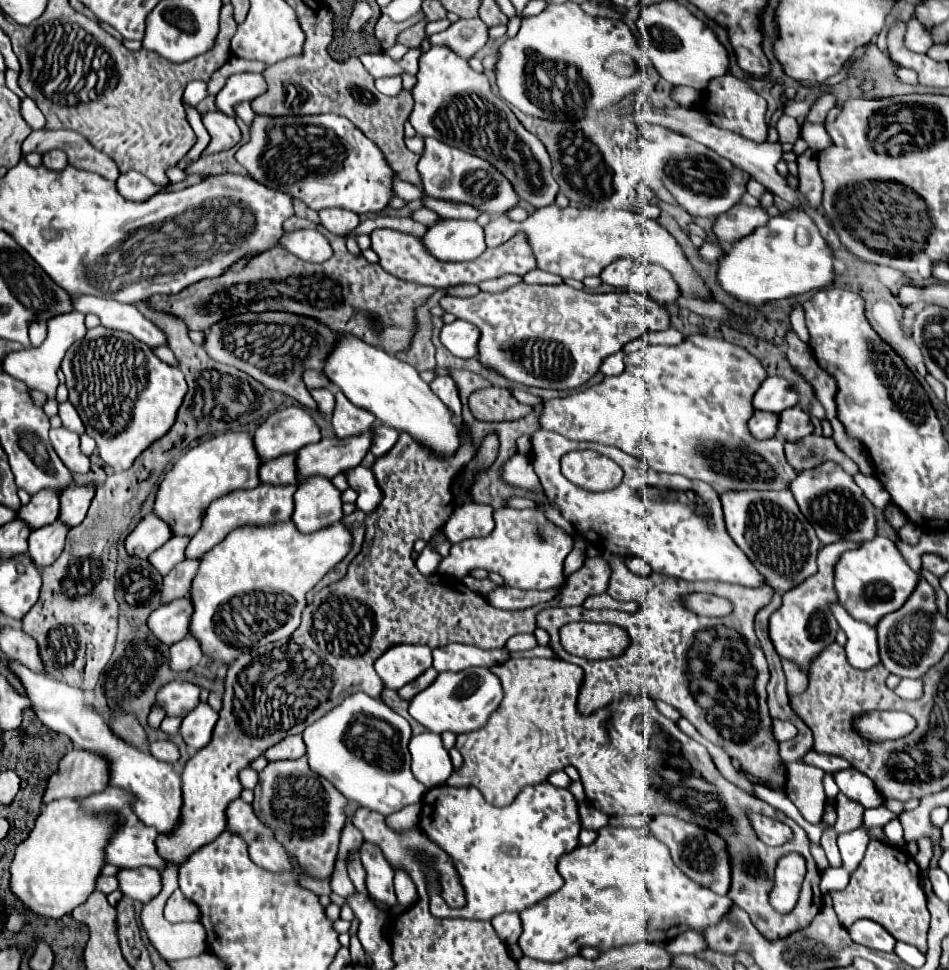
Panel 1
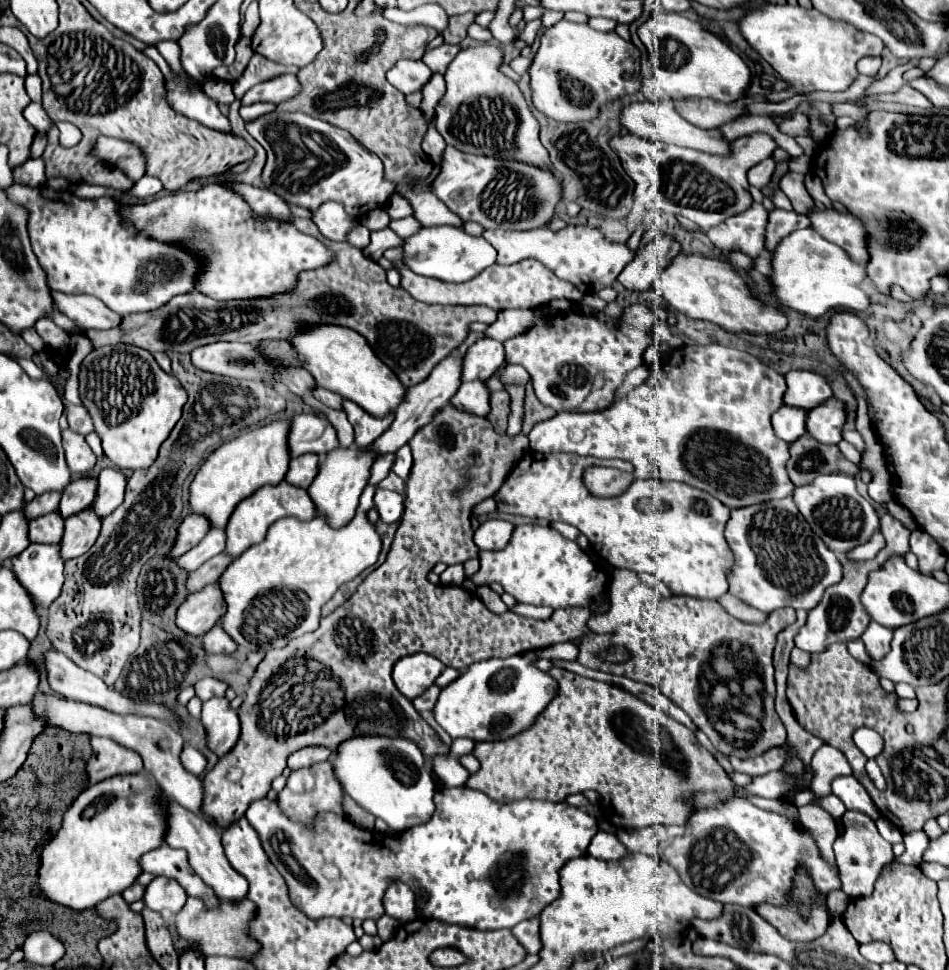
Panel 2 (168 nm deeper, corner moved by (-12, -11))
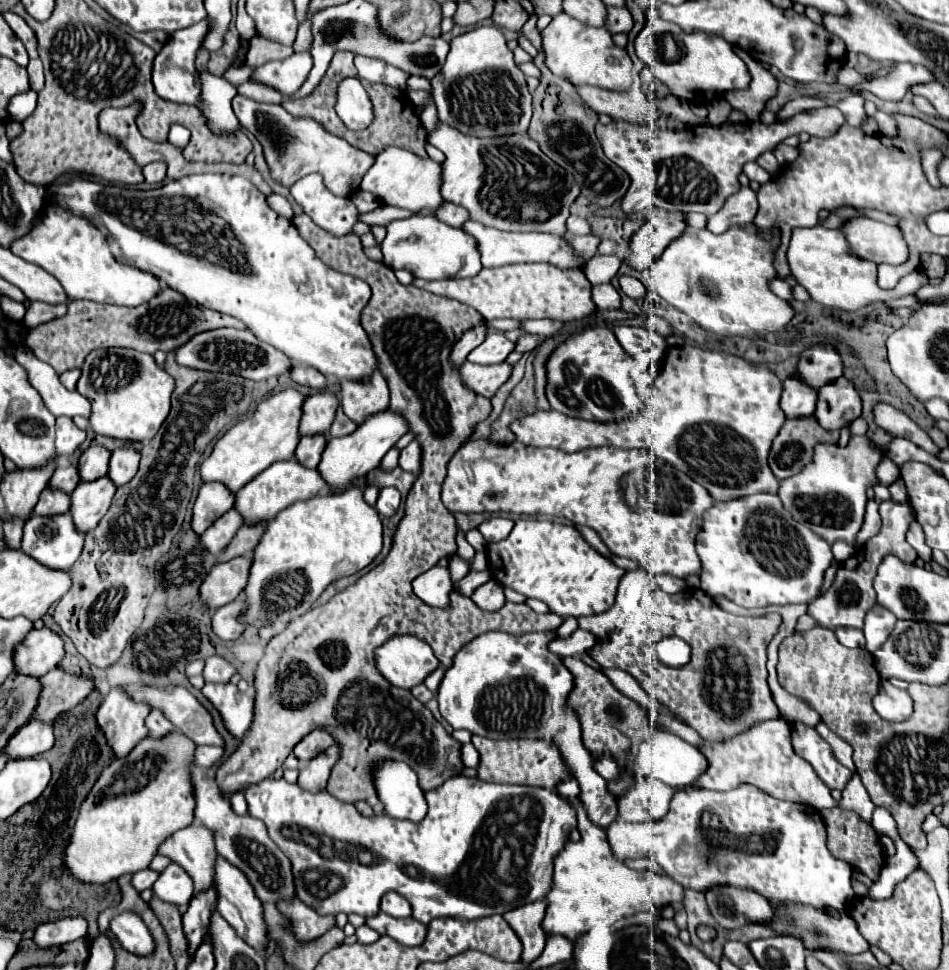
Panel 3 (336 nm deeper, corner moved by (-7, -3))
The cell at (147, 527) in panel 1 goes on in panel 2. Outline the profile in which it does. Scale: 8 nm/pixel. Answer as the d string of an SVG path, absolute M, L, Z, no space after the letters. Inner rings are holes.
M187 515L181 525L177 527L177 537L175 537L175 543L169 551L169 557L175 559L183 553L187 553L189 549L193 549L203 537L205 533L209 531L209 523L205 517L201 515Z

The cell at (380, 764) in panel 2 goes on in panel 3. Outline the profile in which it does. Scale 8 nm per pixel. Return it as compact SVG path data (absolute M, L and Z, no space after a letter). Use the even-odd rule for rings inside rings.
M378 763L374 771L374 785L380 801L384 803L386 815L396 819L410 819L414 823L426 817L428 805L424 793L418 787L418 777L406 763Z

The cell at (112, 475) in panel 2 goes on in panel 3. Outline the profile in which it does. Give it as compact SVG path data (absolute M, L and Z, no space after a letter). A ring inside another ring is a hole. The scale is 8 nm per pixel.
M124 445L112 453L108 477L120 487L136 475L138 463L140 463L140 453L132 445Z

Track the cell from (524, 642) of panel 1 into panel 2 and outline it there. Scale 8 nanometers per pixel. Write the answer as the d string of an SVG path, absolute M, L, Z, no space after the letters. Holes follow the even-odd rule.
M565 641L565 643L557 643L557 645L551 645L551 647L545 647L545 649L539 649L535 651L535 655L539 659L569 659L573 661L577 657L577 645L571 643L571 641Z

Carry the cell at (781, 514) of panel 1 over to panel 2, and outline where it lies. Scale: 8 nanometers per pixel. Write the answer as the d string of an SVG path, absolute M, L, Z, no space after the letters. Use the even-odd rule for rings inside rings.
M793 497L733 509L725 527L725 539L735 557L729 593L763 613L779 607L809 611L819 603L825 589L843 577L837 555L815 537L809 523L799 515Z

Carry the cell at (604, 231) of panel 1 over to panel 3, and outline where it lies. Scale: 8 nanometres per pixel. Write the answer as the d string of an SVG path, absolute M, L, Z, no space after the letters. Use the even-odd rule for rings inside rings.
M466 221L462 229L468 235L474 235L478 243L478 251L482 257L484 267L502 267L510 263L552 263L560 269L568 267L582 267L584 261L578 259L570 247L570 243L558 235L546 235L546 233L506 233L494 227L486 227L478 221Z

